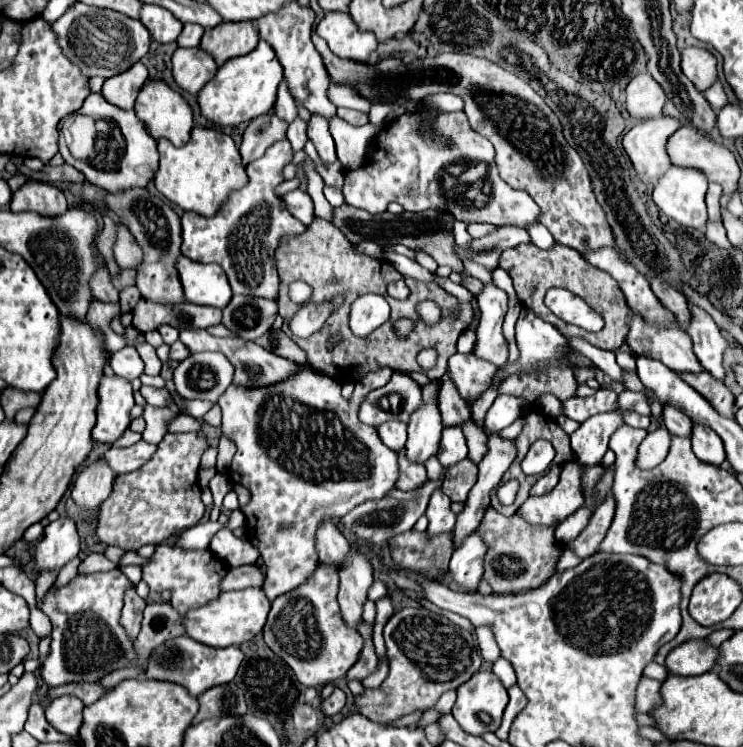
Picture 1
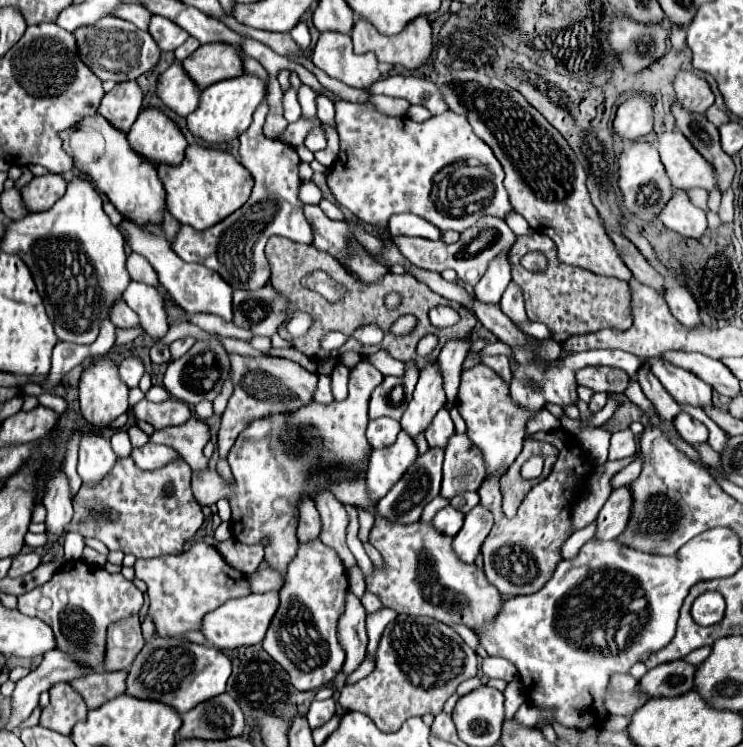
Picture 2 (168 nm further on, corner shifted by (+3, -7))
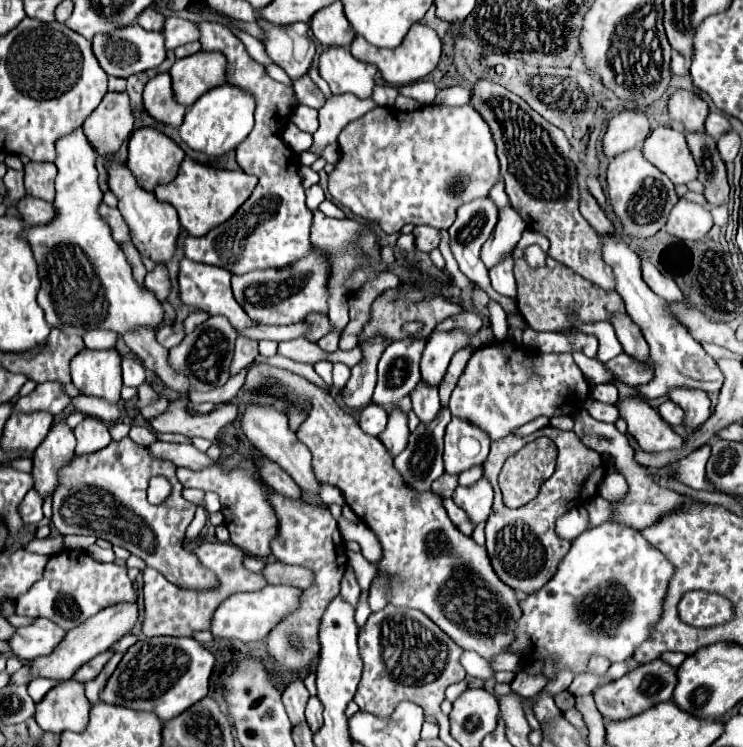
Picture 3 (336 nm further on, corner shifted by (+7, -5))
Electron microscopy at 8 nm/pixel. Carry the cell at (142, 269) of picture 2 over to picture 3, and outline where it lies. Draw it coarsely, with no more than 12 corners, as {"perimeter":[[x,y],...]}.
{"perimeter":[[158,264],[146,274],[150,288],[160,302],[172,290],[166,266]]}

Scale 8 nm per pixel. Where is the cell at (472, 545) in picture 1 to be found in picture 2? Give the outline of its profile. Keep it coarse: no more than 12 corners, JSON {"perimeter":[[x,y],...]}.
{"perimeter":[[480,504],[466,514],[452,548],[474,564],[492,528],[492,514]]}

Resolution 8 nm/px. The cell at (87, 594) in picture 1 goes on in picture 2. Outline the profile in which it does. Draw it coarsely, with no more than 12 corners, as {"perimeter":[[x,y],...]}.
{"perimeter":[[70,560],[18,596],[60,652],[102,670],[108,624],[138,612],[122,574]]}

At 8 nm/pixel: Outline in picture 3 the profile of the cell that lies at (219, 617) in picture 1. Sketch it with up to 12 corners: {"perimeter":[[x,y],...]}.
{"perimeter":[[300,588],[232,594],[212,634],[262,640],[300,604]]}

